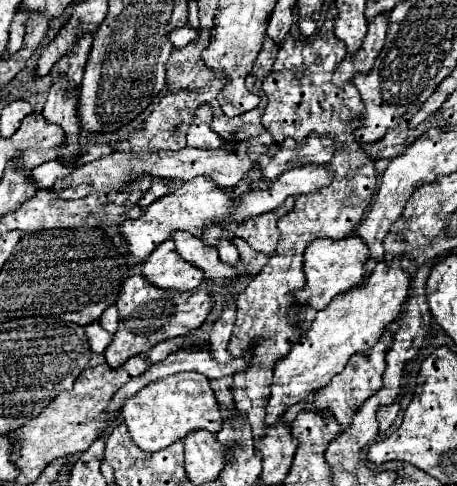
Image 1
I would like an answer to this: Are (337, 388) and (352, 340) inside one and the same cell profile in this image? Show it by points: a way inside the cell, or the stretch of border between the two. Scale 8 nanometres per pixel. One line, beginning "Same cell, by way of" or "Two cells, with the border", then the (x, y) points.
Two cells, with the border (318, 390), (325, 387), (332, 380), (332, 377), (341, 373), (346, 368), (348, 361), (356, 353), (364, 354), (370, 349)

